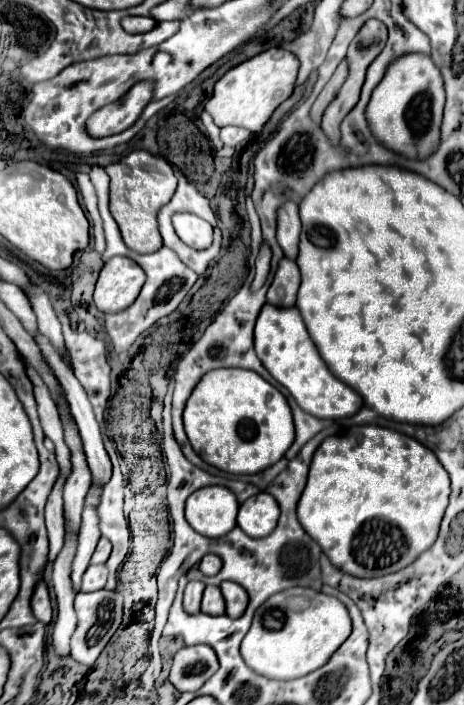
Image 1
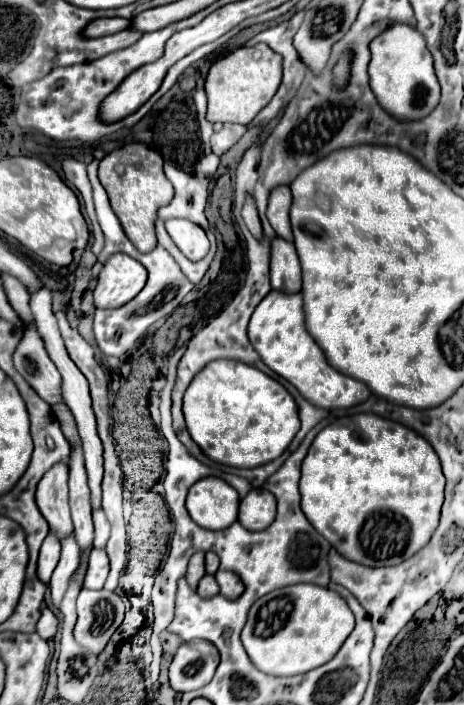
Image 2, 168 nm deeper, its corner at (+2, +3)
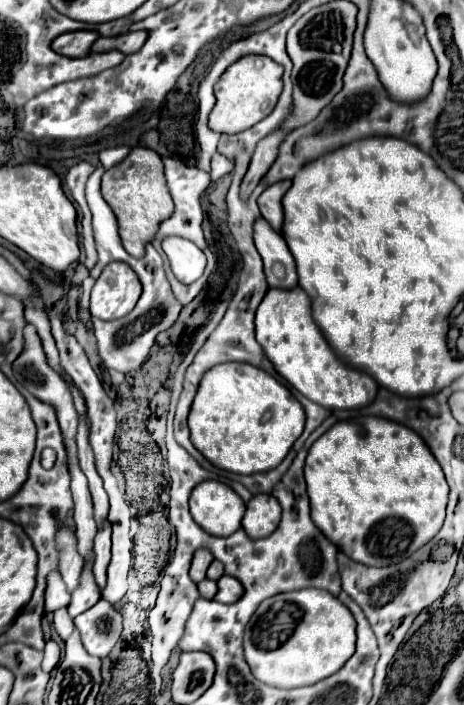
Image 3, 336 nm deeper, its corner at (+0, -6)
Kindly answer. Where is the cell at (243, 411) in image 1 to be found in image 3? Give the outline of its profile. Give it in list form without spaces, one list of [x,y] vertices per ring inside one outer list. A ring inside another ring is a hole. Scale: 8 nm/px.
[[[222,363],[200,381],[190,415],[194,447],[218,469],[254,475],[282,463],[304,431],[304,409],[272,375],[248,363]]]

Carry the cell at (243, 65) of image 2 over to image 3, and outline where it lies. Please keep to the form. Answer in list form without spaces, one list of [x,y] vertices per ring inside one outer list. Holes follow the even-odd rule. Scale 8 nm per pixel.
[[[246,55],[232,63],[214,85],[216,105],[210,113],[208,127],[216,133],[240,133],[268,117],[282,93],[282,71],[282,65],[266,55]]]

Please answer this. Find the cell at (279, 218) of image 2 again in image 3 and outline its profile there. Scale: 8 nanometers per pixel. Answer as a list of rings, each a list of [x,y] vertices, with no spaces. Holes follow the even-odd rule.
[[[280,181],[270,185],[260,197],[258,197],[258,207],[262,211],[262,217],[270,223],[270,227],[276,233],[282,233],[282,221],[284,221],[284,209],[282,209],[282,197],[290,189],[290,181]]]

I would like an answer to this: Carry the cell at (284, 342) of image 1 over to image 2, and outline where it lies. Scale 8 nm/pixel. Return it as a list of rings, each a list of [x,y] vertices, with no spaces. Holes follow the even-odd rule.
[[[270,290],[268,296],[256,306],[250,324],[248,324],[248,336],[256,352],[262,356],[262,362],[272,368],[276,374],[286,378],[290,384],[298,388],[298,392],[312,404],[332,410],[332,408],[350,408],[356,406],[372,394],[370,388],[354,380],[338,370],[334,370],[322,348],[314,342],[314,338],[308,334],[304,326],[304,310],[302,310],[302,292],[286,294],[278,290]]]

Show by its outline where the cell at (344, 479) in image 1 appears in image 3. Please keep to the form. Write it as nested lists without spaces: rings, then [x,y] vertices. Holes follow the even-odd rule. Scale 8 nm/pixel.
[[[362,417],[330,427],[310,447],[304,479],[314,525],[362,565],[386,567],[404,561],[444,523],[448,485],[438,461],[418,433],[390,419]]]

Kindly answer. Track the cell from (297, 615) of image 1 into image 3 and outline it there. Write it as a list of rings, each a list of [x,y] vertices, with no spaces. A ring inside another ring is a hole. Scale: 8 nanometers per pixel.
[[[300,589],[260,603],[244,631],[244,657],[254,677],[266,685],[292,689],[336,673],[354,653],[356,621],[346,605],[322,589]]]

